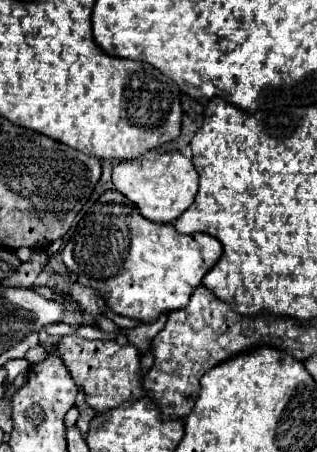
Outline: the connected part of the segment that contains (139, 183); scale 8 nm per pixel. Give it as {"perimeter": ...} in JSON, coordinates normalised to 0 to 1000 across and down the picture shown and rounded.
{"perimeter":[[[521,336],[476,354],[369,363],[369,372],[356,372],[356,407],[432,456],[445,478],[495,496],[533,496],[609,451],[621,429],[621,381],[609,358],[571,336]]]}

